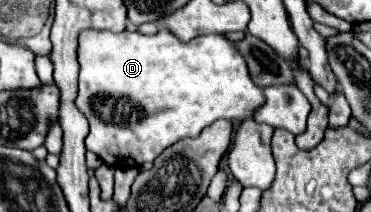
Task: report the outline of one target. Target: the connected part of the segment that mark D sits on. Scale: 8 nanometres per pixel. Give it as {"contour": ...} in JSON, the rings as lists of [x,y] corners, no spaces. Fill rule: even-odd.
{"contour":[[[163,26],[153,36],[143,36],[141,32],[129,30],[119,34],[105,30],[85,30],[79,36],[79,65],[79,94],[75,104],[91,126],[85,144],[87,150],[95,152],[105,164],[113,168],[153,162],[167,146],[175,144],[177,140],[197,136],[205,126],[219,118],[231,122],[247,120],[265,102],[263,90],[251,80],[245,58],[235,50],[235,44],[221,34],[205,34],[189,42],[181,42],[171,30]],[[99,98],[125,98],[129,104],[137,106],[139,112],[125,116],[125,120],[101,120],[93,108],[93,102]]]}

